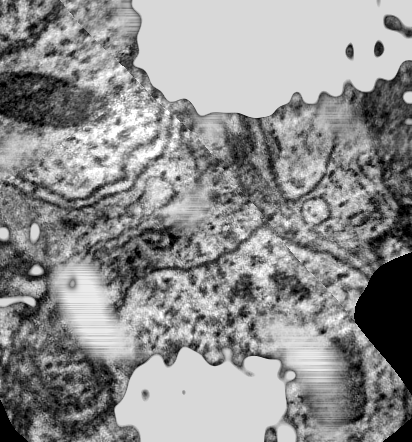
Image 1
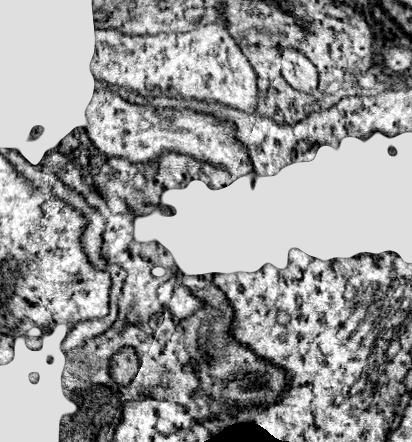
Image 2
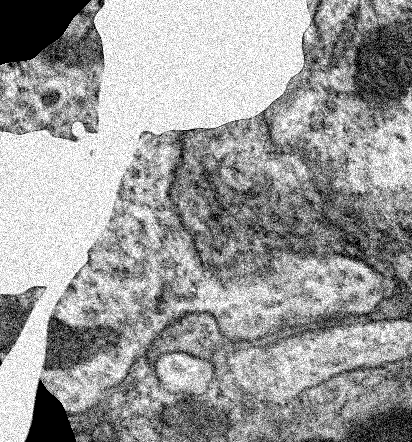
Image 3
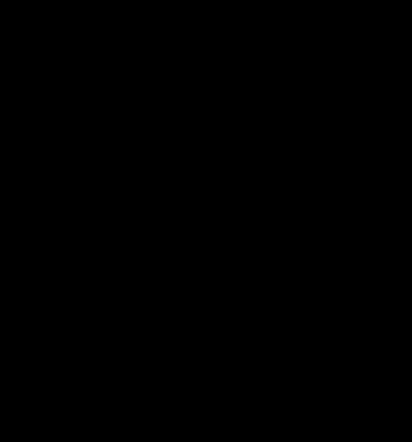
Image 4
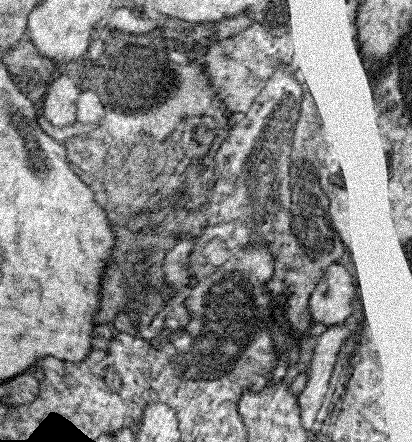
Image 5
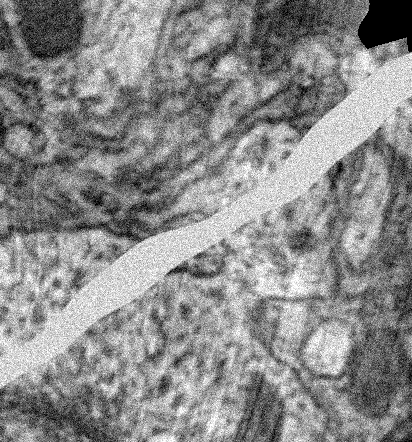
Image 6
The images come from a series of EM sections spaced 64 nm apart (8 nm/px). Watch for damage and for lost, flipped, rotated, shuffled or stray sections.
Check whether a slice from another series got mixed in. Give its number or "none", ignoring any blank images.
5

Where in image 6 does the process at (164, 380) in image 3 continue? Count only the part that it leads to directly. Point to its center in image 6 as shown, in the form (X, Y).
(327, 356)

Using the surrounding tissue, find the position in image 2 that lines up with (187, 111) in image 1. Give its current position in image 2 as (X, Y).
(135, 170)

